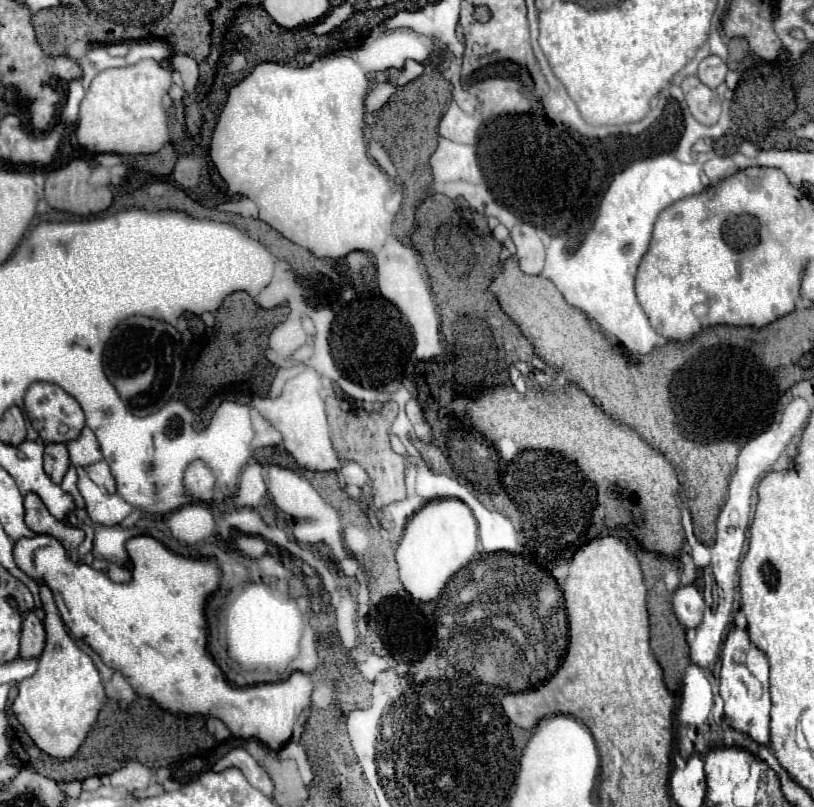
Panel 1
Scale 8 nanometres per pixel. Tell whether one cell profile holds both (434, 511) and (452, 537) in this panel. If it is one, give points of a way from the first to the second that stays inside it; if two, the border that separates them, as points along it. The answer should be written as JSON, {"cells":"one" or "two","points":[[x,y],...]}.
{"cells":"one","points":[[437,527]]}

